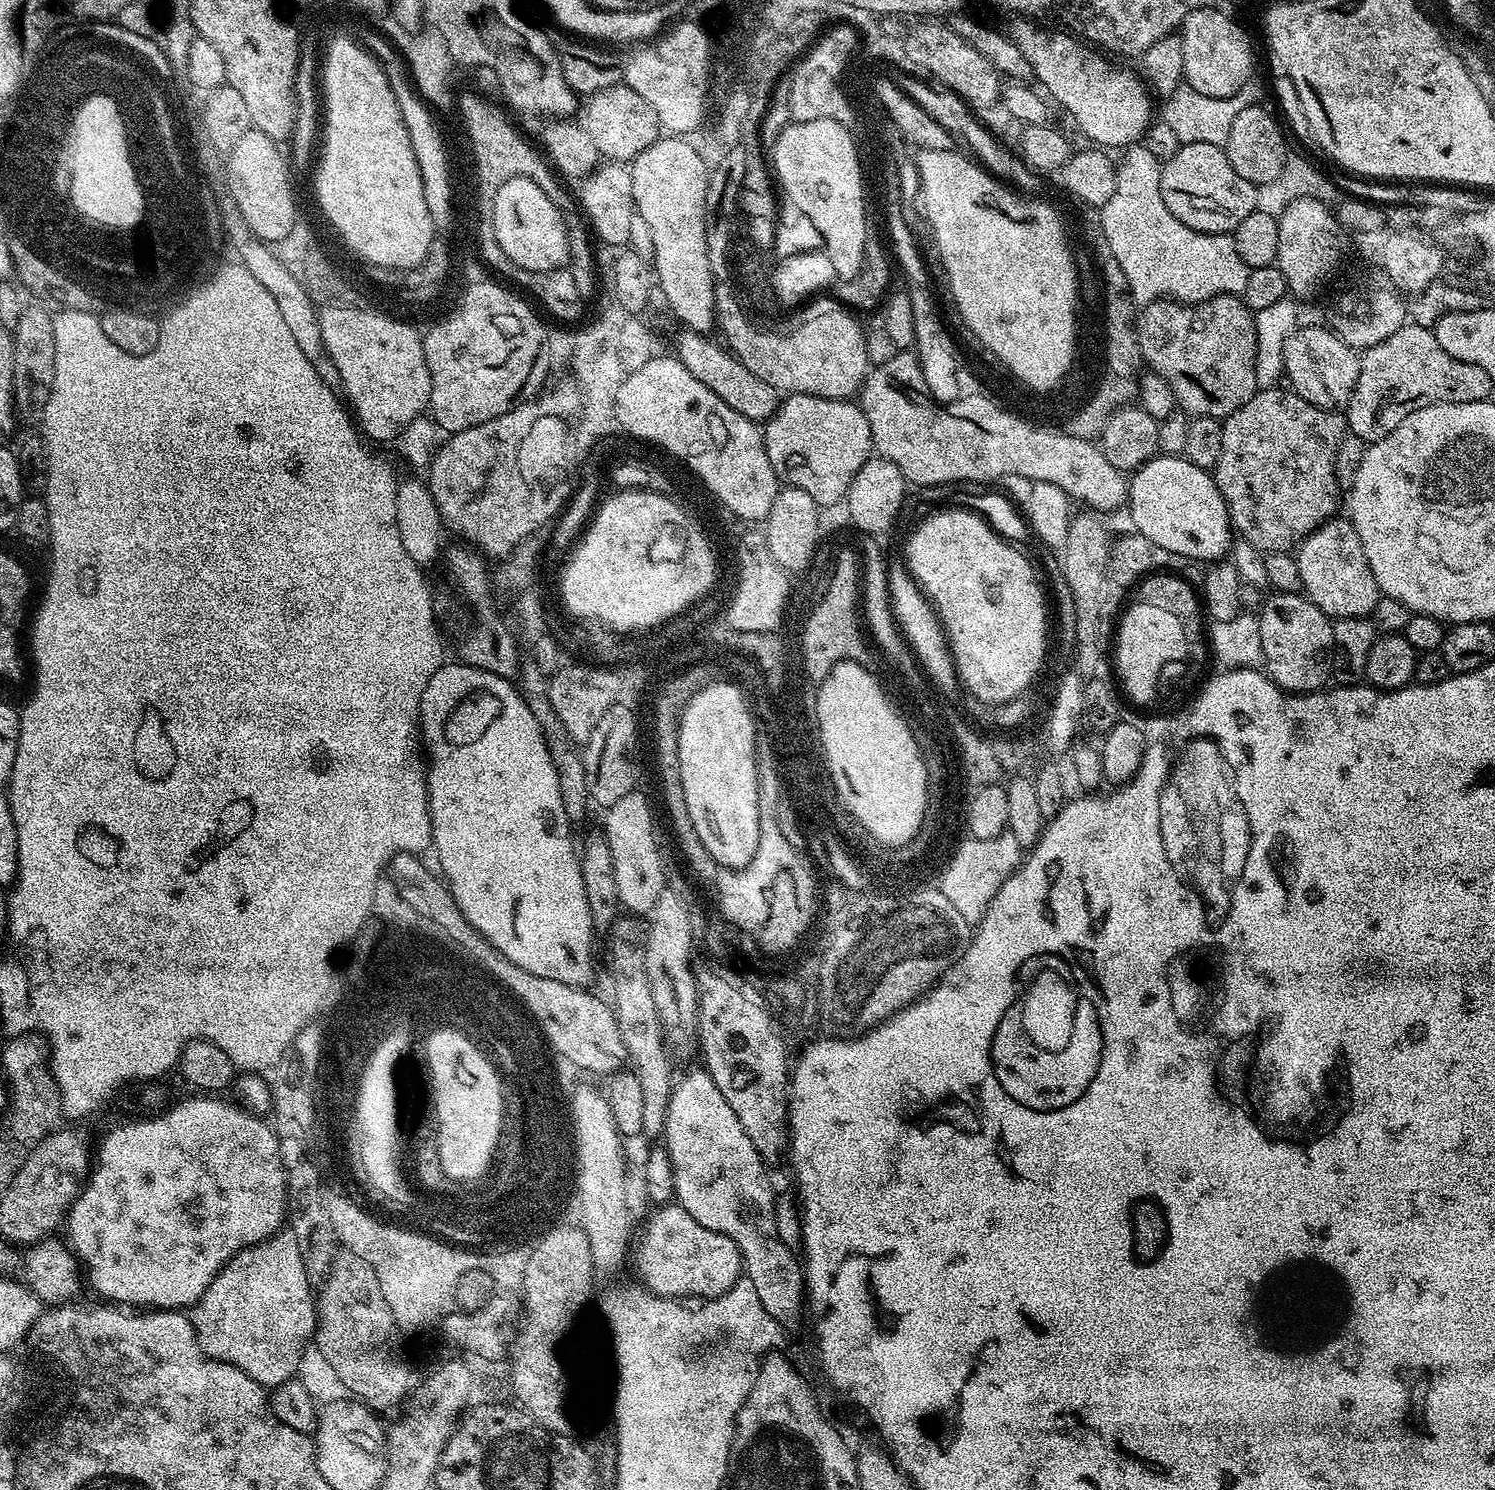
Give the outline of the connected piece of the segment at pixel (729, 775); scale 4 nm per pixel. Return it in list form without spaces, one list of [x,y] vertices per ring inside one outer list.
[[[713,682],[713,683],[706,683],[705,686],[701,687],[699,690],[696,690],[692,697],[689,698],[688,704],[685,703],[683,705],[683,712],[680,715],[680,729],[676,731],[676,741],[678,742],[678,758],[680,759],[681,764],[681,778],[682,778],[682,790],[684,791],[684,797],[686,798],[686,810],[690,814],[690,822],[694,826],[694,830],[698,834],[698,838],[702,842],[702,846],[706,846],[706,850],[710,854],[710,858],[716,860],[717,865],[720,868],[730,868],[730,869],[737,869],[737,868],[744,868],[746,865],[751,862],[754,858],[754,850],[758,846],[758,838],[760,837],[759,832],[759,778],[757,774],[754,772],[753,764],[752,764],[752,733],[755,732],[755,728],[752,726],[752,723],[749,723],[748,720],[750,719],[745,714],[728,714],[728,710],[732,708],[732,698],[734,698],[734,694],[732,692],[737,688],[737,685],[732,682]]]

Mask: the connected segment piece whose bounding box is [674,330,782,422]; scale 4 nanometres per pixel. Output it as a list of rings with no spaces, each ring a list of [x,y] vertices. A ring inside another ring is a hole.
[[[687,330],[681,333],[676,340],[674,355],[682,362],[682,366],[686,366],[686,370],[690,370],[690,374],[694,374],[694,378],[698,378],[702,386],[706,386],[706,390],[714,390],[714,394],[718,394],[718,398],[722,398],[722,402],[726,402],[730,410],[738,410],[742,418],[767,422],[781,402],[781,393],[777,392],[774,386],[762,382],[762,378],[746,370],[746,366],[732,355],[727,347],[719,344],[719,348],[714,341],[708,340],[712,338],[705,333]]]

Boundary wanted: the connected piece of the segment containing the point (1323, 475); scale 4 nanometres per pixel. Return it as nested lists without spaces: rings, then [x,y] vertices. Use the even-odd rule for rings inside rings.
[[[1284,386],[1260,388],[1252,395],[1250,402],[1246,402],[1238,410],[1231,412],[1229,416],[1223,417],[1222,454],[1218,457],[1214,469],[1214,479],[1228,507],[1229,521],[1233,529],[1238,533],[1239,539],[1250,542],[1263,554],[1269,552],[1291,553],[1299,545],[1300,541],[1309,536],[1315,528],[1321,528],[1325,522],[1333,519],[1337,515],[1336,507],[1339,504],[1341,507],[1342,504],[1342,493],[1334,474],[1334,458],[1338,454],[1338,446],[1344,441],[1345,435],[1346,420],[1339,411],[1314,406],[1310,402],[1306,402],[1306,398],[1302,398],[1297,392],[1293,392]]]

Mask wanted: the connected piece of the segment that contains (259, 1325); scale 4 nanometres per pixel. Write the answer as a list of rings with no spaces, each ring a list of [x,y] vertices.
[[[281,1230],[275,1236],[268,1237],[260,1244],[251,1244],[243,1248],[210,1282],[206,1294],[190,1309],[190,1319],[196,1331],[196,1340],[205,1356],[230,1366],[238,1366],[254,1382],[273,1390],[297,1375],[300,1355],[304,1352],[304,1343],[309,1343],[316,1330],[316,1306],[314,1288],[306,1278],[304,1261],[306,1253],[300,1249],[298,1238],[291,1230]]]

